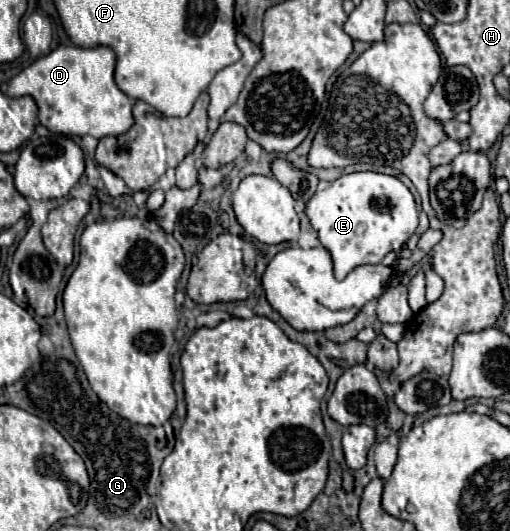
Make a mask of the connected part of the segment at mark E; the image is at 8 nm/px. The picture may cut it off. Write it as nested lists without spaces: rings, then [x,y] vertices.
[[[353,172],[337,178],[329,188],[313,194],[305,214],[333,258],[337,280],[357,266],[381,264],[389,252],[407,244],[419,226],[419,210],[411,190],[397,176],[379,172]]]

